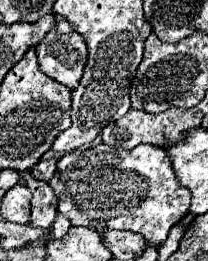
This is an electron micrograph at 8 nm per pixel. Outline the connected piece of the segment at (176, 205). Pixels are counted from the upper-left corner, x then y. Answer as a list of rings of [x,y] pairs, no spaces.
[[[104,143],[66,153],[50,179],[58,197],[58,213],[66,215],[72,225],[88,229],[126,229],[140,233],[148,243],[164,243],[172,225],[190,209],[192,195],[184,189],[172,171],[164,149],[156,145],[136,145],[134,149],[108,147]]]

